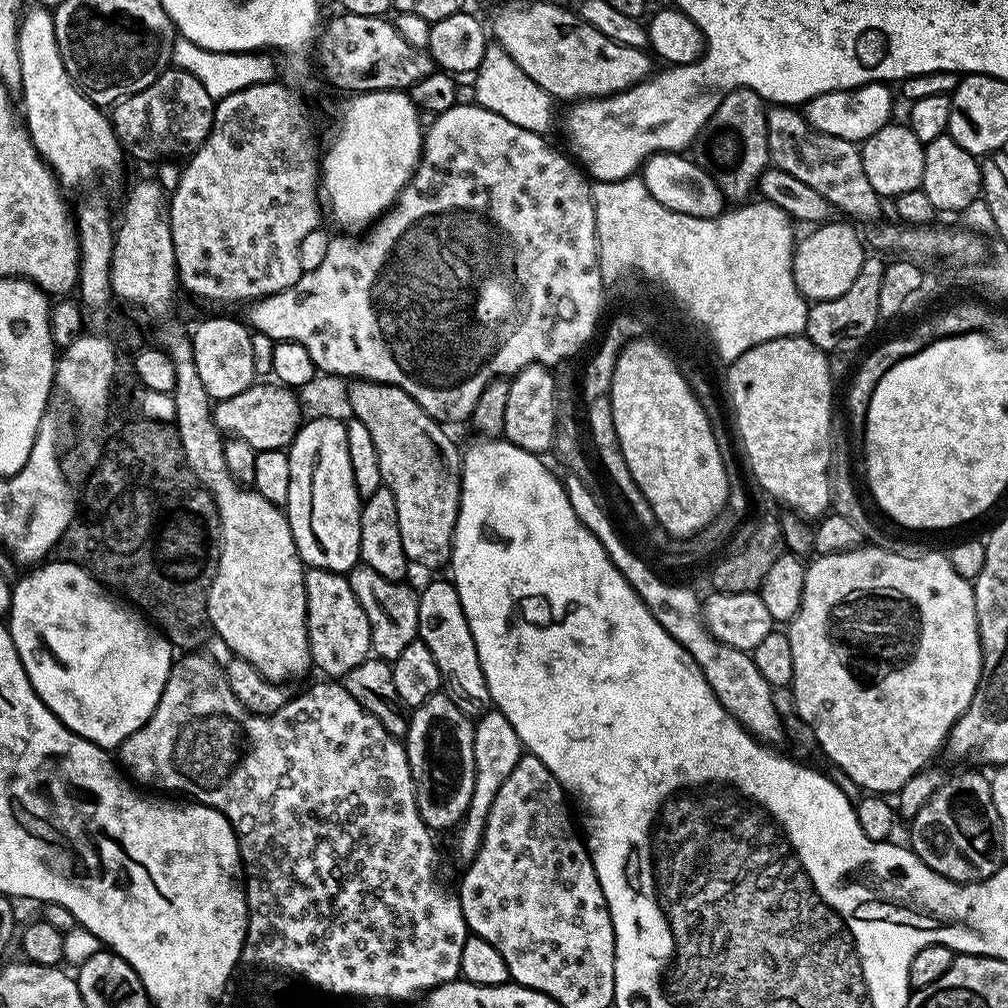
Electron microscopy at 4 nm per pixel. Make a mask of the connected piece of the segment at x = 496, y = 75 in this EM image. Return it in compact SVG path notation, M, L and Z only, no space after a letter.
M492 42L489 43L486 54L482 58L479 68L474 73L476 79L476 96L475 103L480 104L486 110L494 110L494 114L502 114L506 122L514 122L514 126L522 126L531 132L541 134L547 133L547 128L552 124L552 104L553 97L549 96L502 50L500 45Z

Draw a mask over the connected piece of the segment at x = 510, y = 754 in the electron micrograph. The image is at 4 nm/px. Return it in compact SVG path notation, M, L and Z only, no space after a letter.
M490 710L485 716L475 721L474 734L474 794L470 794L470 806L464 819L455 829L456 837L452 840L452 852L461 860L461 865L471 864L482 846L482 838L486 830L486 818L490 814L490 806L494 806L494 798L498 790L502 790L502 782L510 778L514 766L526 755L524 743L518 738L518 730L510 726L510 718L506 714Z

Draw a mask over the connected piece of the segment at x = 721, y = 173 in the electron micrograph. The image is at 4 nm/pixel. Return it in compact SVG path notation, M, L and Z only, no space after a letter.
M735 88L733 92L727 92L718 102L718 110L710 114L706 126L696 136L696 142L690 149L691 159L695 160L698 167L712 175L712 181L720 190L720 195L728 202L744 202L749 199L748 196L760 183L760 175L765 168L769 167L768 158L768 127L766 118L768 117L768 108L766 101L758 93L749 88Z

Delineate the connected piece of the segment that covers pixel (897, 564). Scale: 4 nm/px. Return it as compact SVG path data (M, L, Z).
M859 546L846 549L844 552L817 555L813 564L809 563L804 570L802 586L802 606L798 614L786 628L790 658L792 659L792 683L790 691L798 714L806 726L810 726L812 740L828 755L828 760L848 780L853 780L858 787L868 794L896 794L916 772L923 772L936 756L936 751L945 747L948 735L958 722L960 715L970 706L974 690L982 674L984 651L980 645L978 618L974 606L973 581L962 578L954 566L950 566L943 551L934 550L919 559L905 558L894 554L888 546Z

